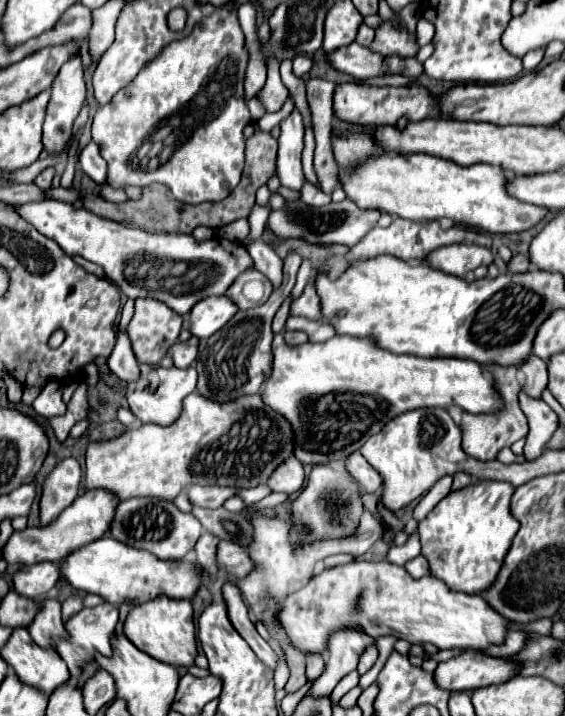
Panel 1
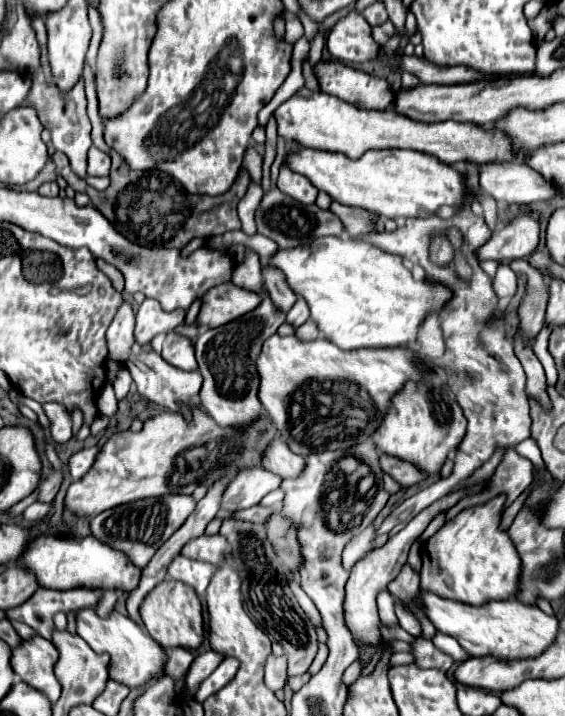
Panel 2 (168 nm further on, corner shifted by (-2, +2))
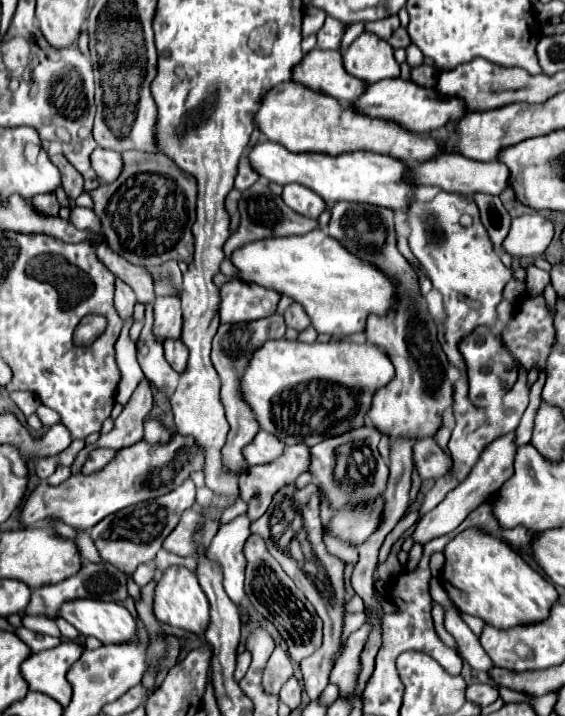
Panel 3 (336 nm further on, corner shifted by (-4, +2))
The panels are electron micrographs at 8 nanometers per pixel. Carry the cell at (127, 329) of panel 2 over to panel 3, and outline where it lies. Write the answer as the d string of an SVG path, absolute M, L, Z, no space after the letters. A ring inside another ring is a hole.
M116 280L116 298L114 298L114 306L118 310L118 316L126 322L132 318L134 306L136 306L136 296L132 292L132 288L128 284L124 284L122 280Z

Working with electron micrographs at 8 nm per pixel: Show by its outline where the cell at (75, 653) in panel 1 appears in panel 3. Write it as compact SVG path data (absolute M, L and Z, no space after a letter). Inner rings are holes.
M139 566L134 571L132 575L132 579L139 586L145 586L150 582L150 580L154 580L156 577L156 571L149 567Z

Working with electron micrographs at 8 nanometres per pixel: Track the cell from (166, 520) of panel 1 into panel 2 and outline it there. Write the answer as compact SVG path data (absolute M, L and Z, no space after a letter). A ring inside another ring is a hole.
M166 494L162 498L146 498L138 502L130 502L126 506L116 506L114 510L106 510L92 518L90 530L92 536L104 542L106 546L124 552L130 562L138 568L146 566L158 546L162 546L192 514L196 500L190 494Z

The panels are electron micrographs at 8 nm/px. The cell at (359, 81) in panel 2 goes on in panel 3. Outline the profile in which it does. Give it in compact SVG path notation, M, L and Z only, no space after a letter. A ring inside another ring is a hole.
M314 48L306 54L306 58L302 58L300 66L296 68L294 82L330 94L338 102L354 102L368 88L364 80L358 80L344 70L338 50L320 48Z

